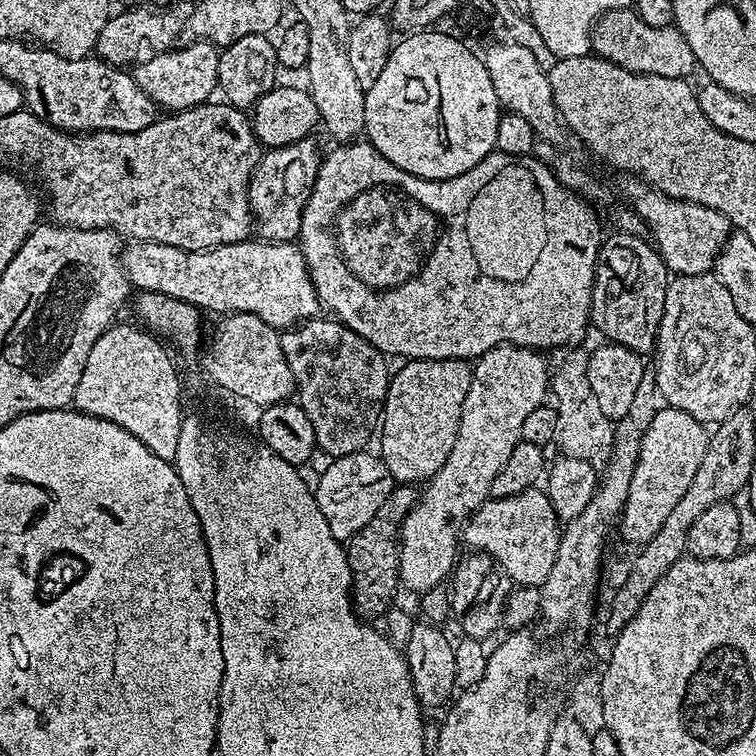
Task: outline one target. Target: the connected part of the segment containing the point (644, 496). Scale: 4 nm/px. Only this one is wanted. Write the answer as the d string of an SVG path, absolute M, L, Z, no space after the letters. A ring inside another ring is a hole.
M662 406L656 411L654 422L650 422L640 443L634 478L630 478L630 494L618 524L618 532L620 528L630 543L642 546L662 530L662 522L666 522L670 510L678 506L678 498L686 494L686 486L690 486L690 482L694 482L694 474L698 474L709 435L709 429L686 414L686 410Z

